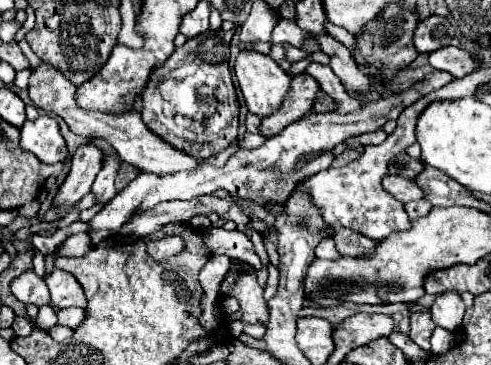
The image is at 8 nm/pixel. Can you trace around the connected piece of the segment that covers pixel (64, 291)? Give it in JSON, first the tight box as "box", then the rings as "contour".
{"box":[45,269,87,307],"contour":[[[53,269],[47,277],[45,283],[51,291],[51,301],[57,307],[85,307],[87,299],[83,293],[83,287],[79,285],[79,281],[61,269]]]}

